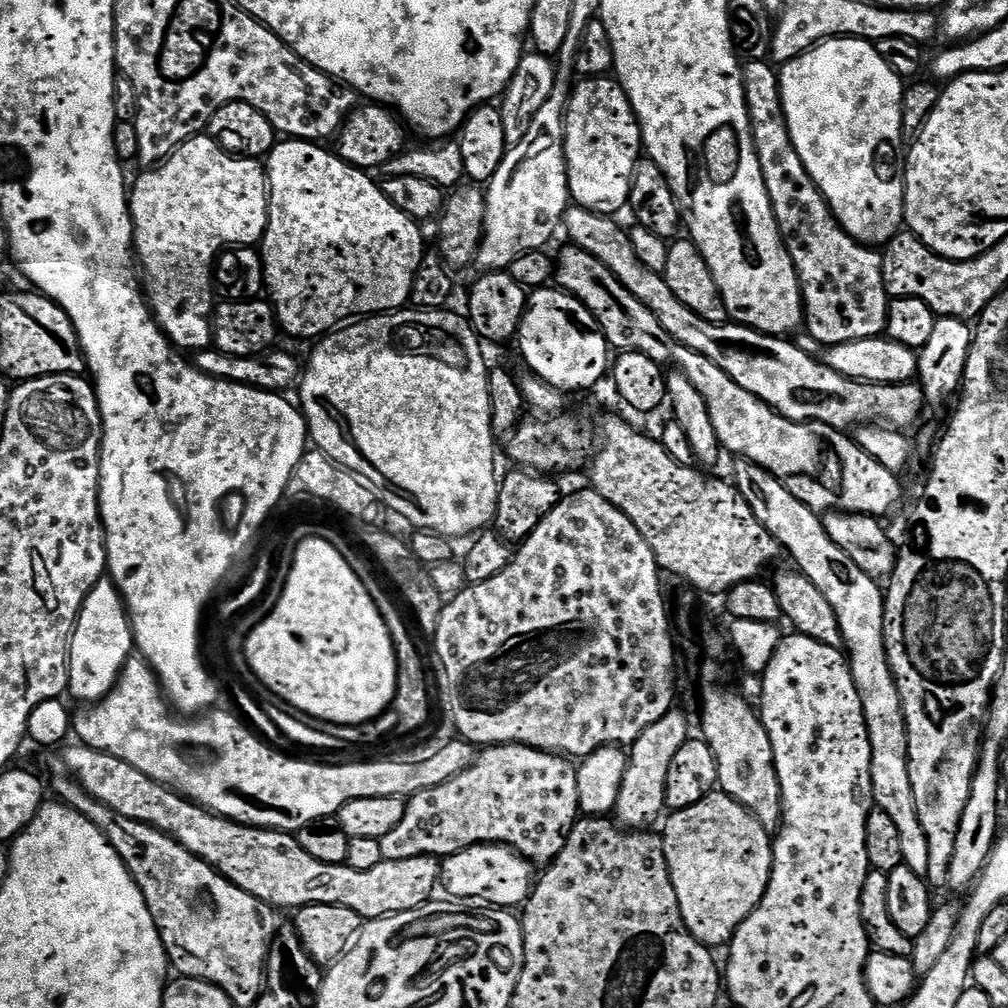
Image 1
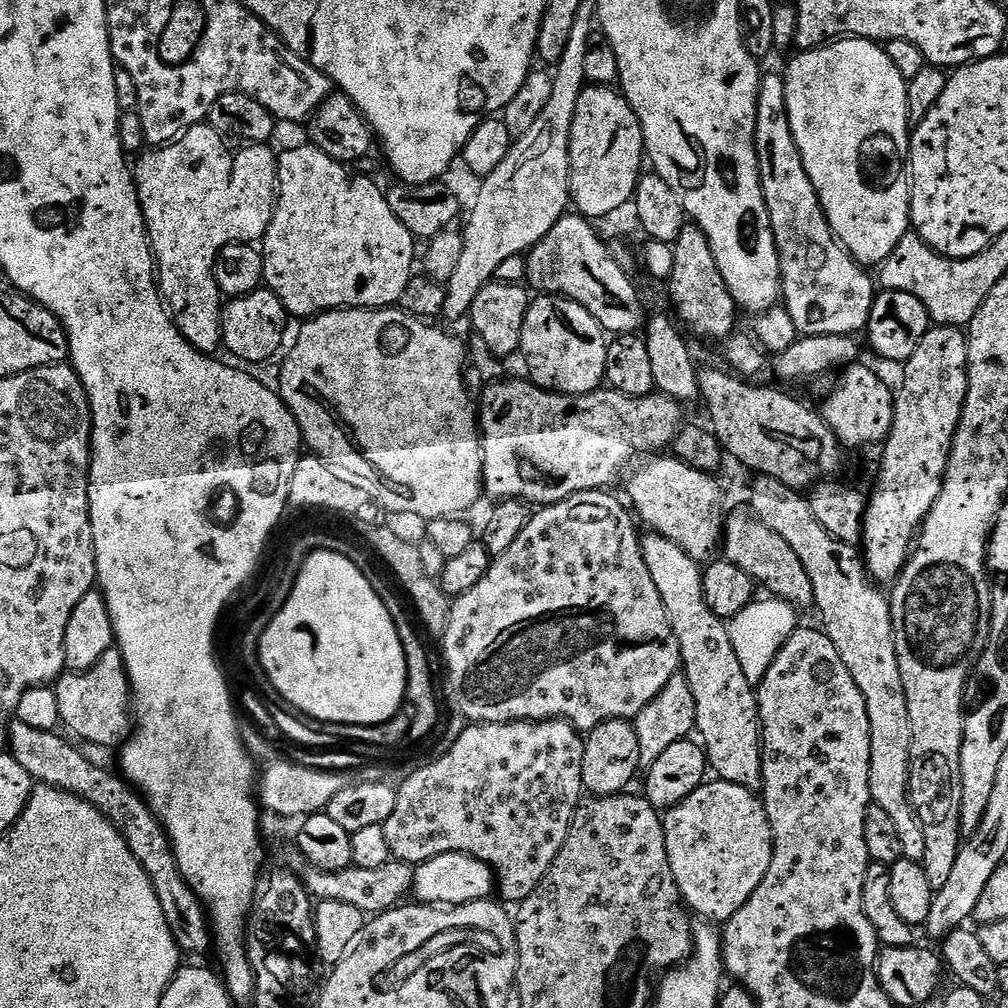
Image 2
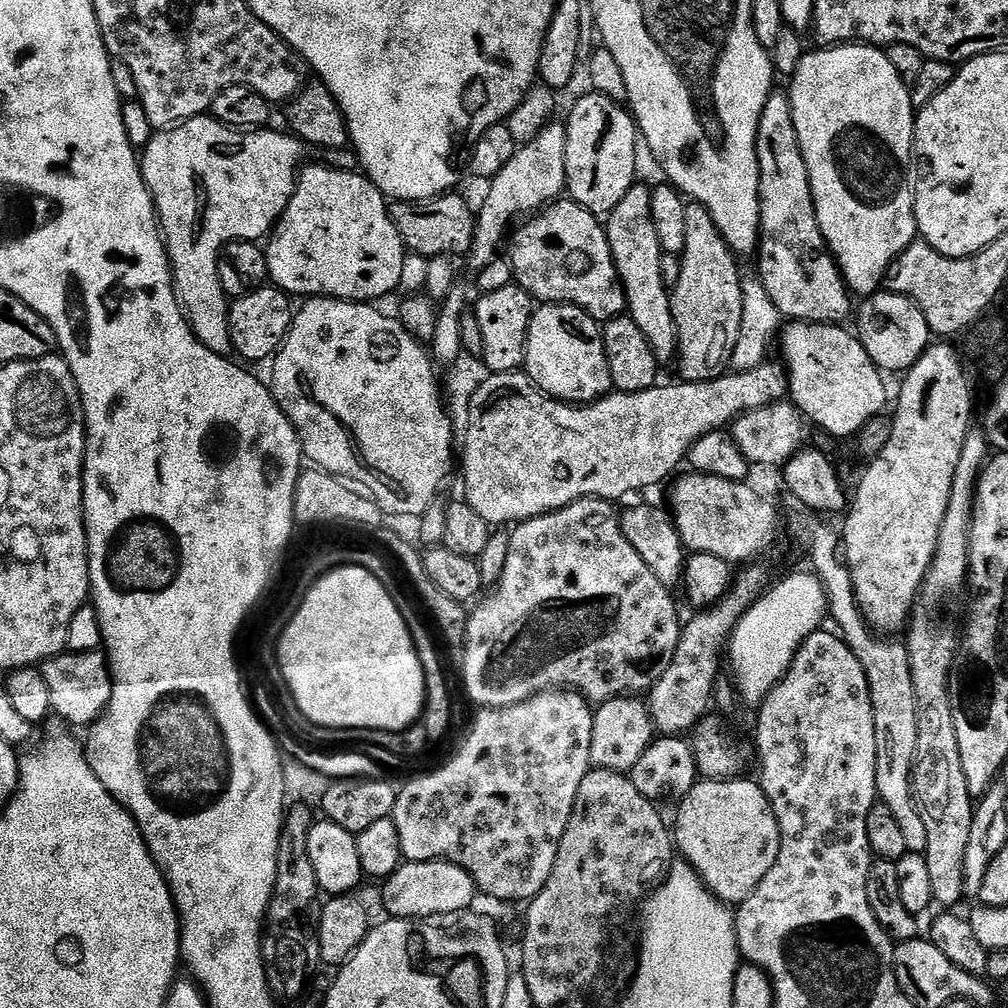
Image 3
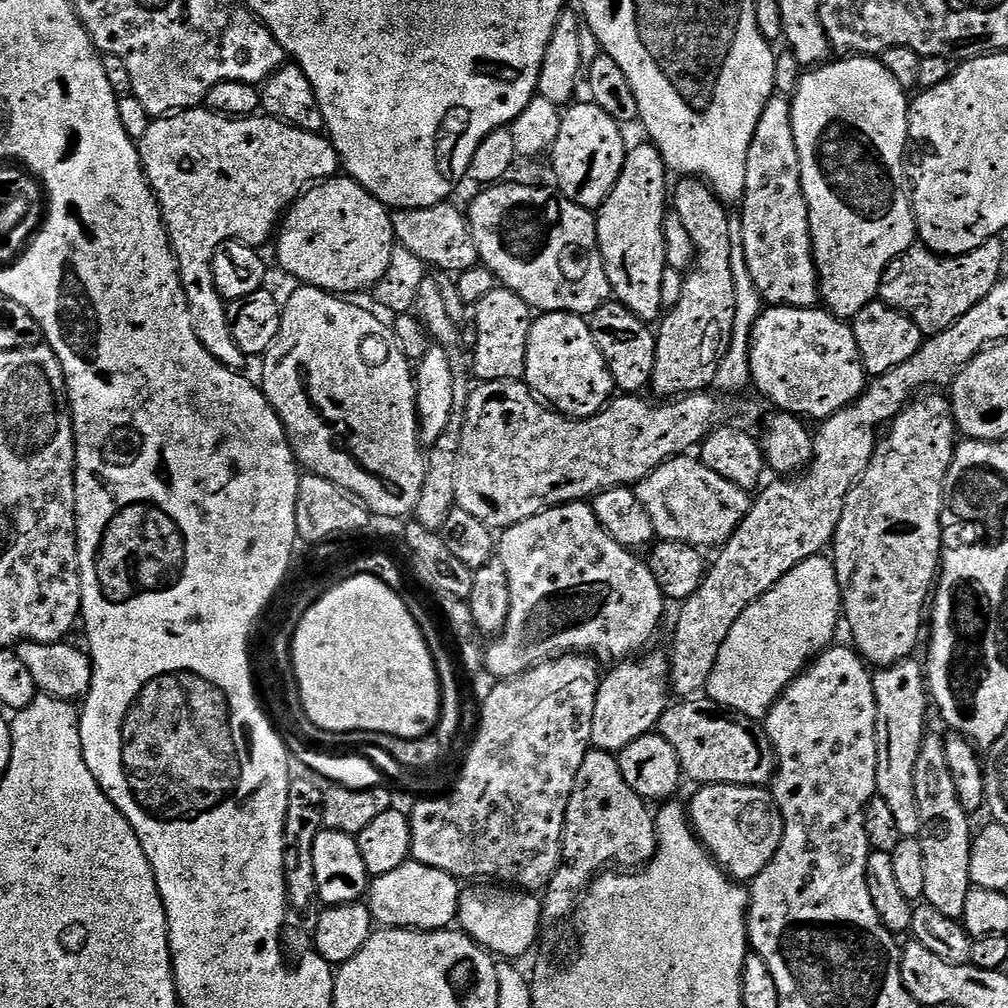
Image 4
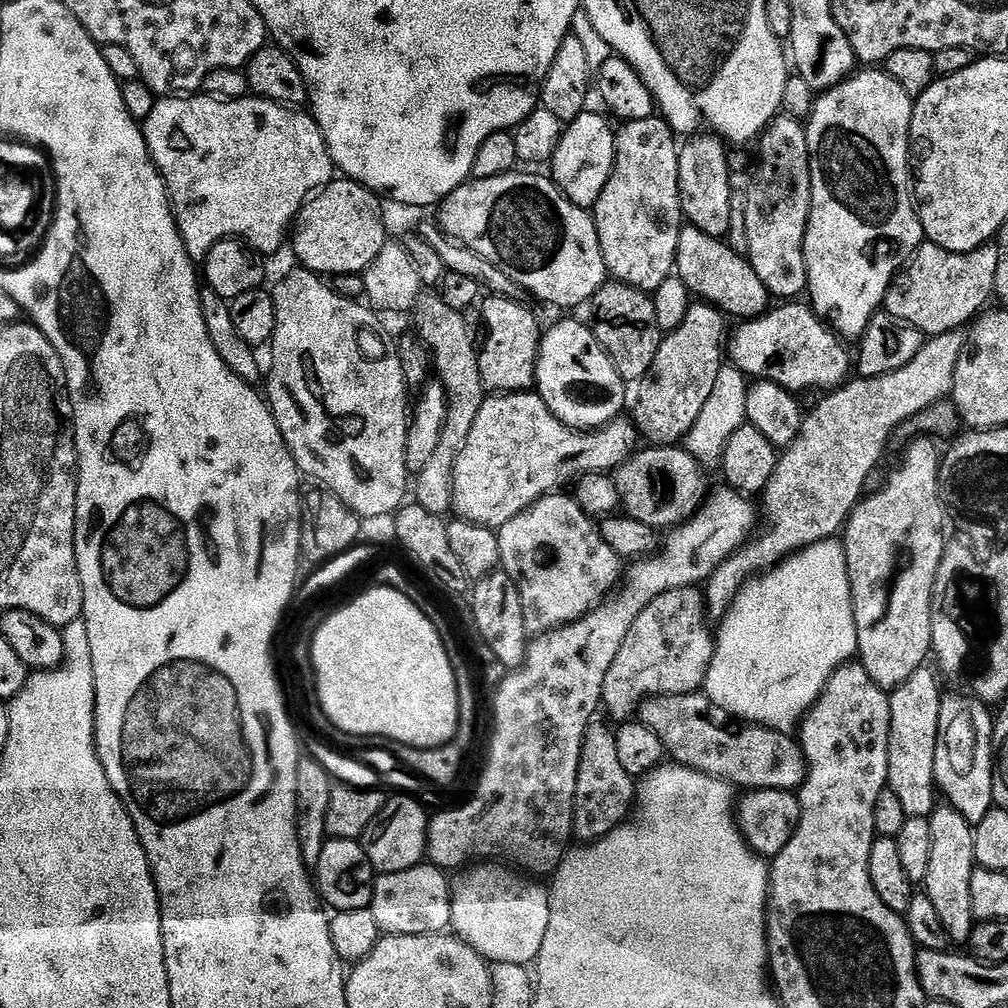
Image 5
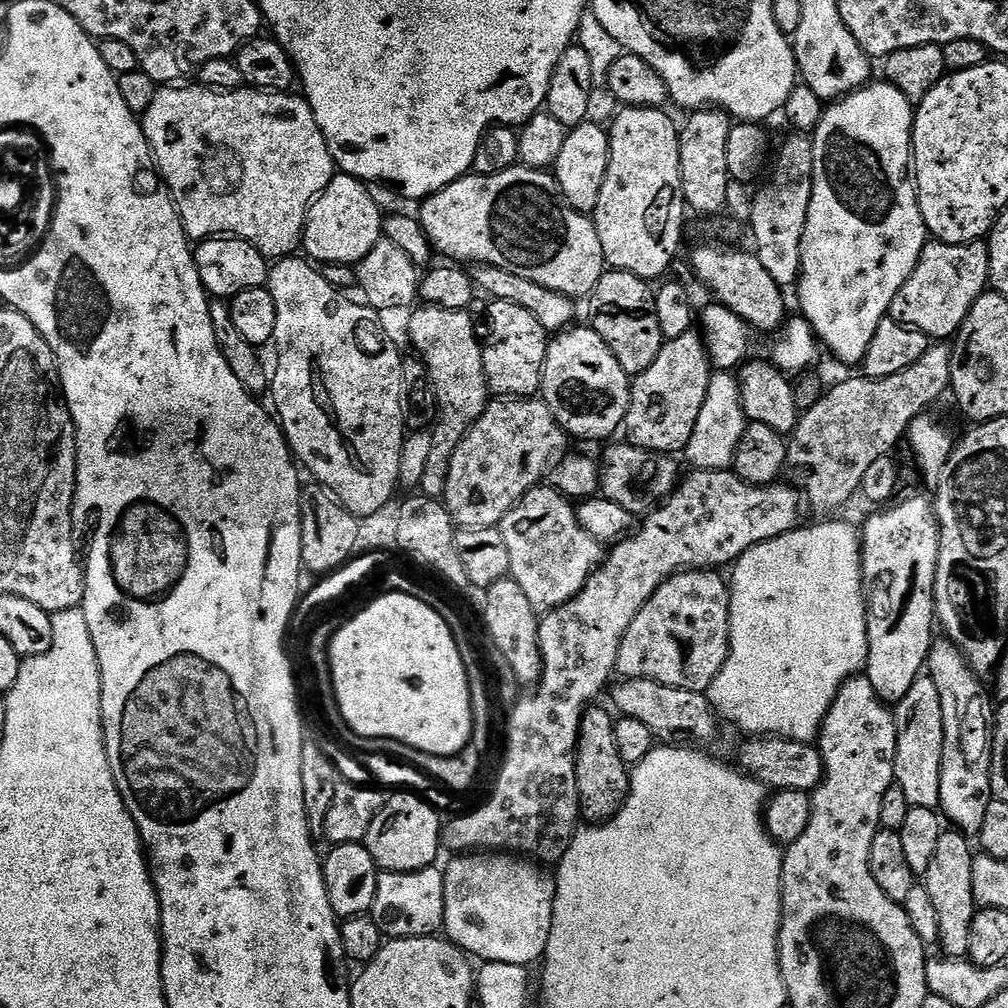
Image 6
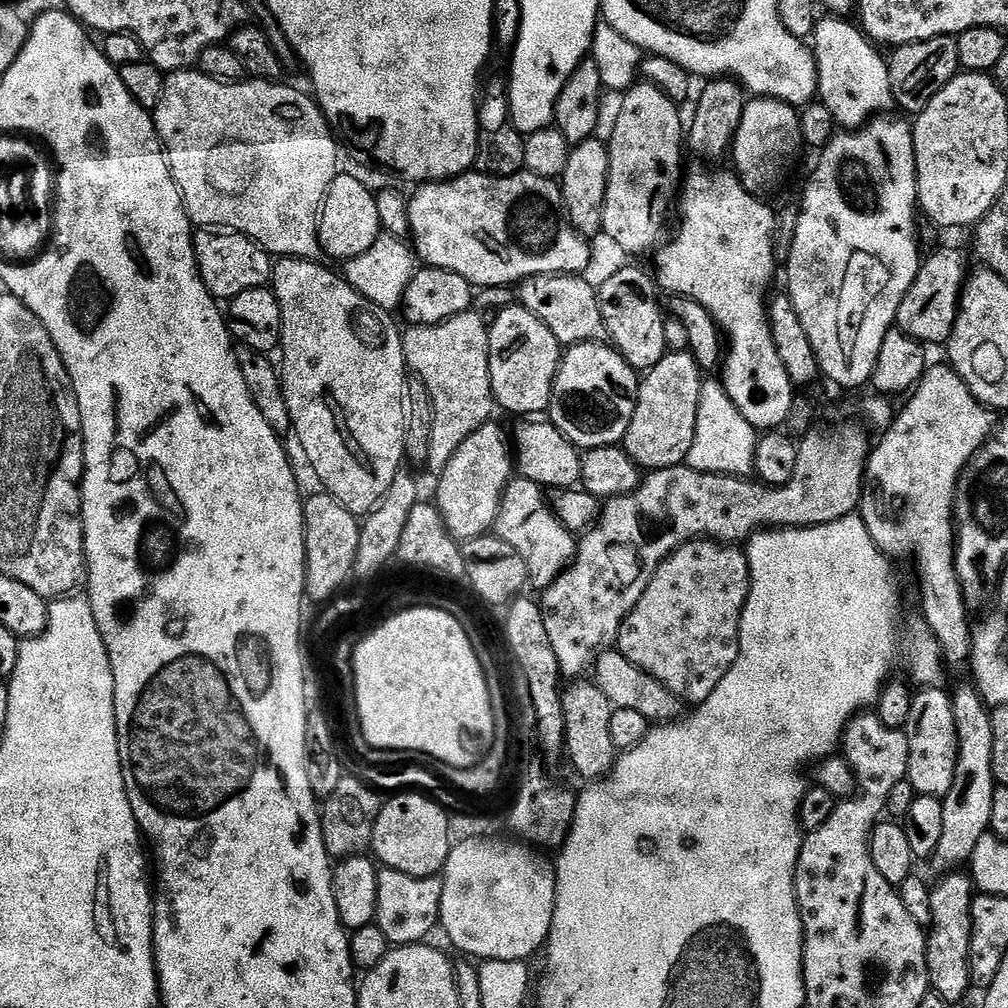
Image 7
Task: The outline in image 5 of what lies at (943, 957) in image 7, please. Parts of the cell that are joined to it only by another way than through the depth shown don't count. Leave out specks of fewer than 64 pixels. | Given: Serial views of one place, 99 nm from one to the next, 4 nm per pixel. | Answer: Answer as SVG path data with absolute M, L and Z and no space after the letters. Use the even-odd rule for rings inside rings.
M936 806L927 817L930 826L930 866L923 882L930 902L942 917L942 926L946 926L948 939L953 945L967 945L974 927L974 917L970 906L970 878L978 867L974 854L974 828L958 814L958 810L947 806Z

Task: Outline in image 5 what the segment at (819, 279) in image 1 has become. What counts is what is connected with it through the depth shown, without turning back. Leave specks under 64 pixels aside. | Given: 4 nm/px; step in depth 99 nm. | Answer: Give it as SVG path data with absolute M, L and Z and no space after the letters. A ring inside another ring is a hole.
M777 114L773 120L768 123L768 127L760 133L758 145L760 144L760 153L756 156L756 169L752 172L752 181L748 184L748 193L744 196L744 240L748 243L746 257L752 264L754 273L765 284L765 288L773 297L784 296L780 298L800 298L805 295L808 286L808 267L804 257L804 239L808 229L808 215L812 213L812 183L810 182L810 162L808 161L808 133L805 125L799 119L785 114Z

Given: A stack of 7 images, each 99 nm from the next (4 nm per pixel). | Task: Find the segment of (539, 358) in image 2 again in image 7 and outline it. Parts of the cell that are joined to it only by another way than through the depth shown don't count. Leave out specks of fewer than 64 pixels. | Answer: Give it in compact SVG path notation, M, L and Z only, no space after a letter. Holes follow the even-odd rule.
M604 342L595 344L573 344L563 353L560 369L556 372L552 387L552 400L548 404L547 415L550 423L563 436L581 450L598 446L619 445L630 426L630 418L636 409L636 389L638 373L635 368L621 358L615 348Z

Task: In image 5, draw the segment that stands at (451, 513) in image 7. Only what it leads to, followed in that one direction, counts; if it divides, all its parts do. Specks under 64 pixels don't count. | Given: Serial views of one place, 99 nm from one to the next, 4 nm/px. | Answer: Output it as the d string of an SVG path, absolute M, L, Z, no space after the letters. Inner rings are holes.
M535 391L489 395L478 410L478 418L474 418L470 438L466 438L460 448L454 466L452 506L455 515L461 520L469 520L471 524L498 530L510 522L510 518L522 514L531 504L538 503L542 496L559 493L567 489L564 488L567 484L575 485L585 476L611 473L627 463L638 448L638 429L631 419L624 419L614 419L603 428L573 430L550 411L544 399Z

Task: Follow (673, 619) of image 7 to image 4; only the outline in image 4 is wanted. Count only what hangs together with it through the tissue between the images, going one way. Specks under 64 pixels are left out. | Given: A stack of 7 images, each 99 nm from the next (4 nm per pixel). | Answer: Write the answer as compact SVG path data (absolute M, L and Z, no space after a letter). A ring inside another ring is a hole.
M648 656L644 661L629 658L615 667L609 676L601 679L600 692L596 695L596 726L592 733L592 744L604 751L619 754L623 748L630 746L630 742L649 735L659 725L670 703L670 660L664 656Z

